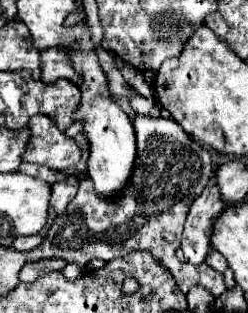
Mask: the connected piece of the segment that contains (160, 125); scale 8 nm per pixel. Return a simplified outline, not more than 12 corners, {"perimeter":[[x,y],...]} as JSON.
{"perimeter":[[135,115],[137,163],[115,199],[85,177],[43,257],[83,267],[151,251],[188,293],[221,273],[175,257],[213,173],[173,119]]}

